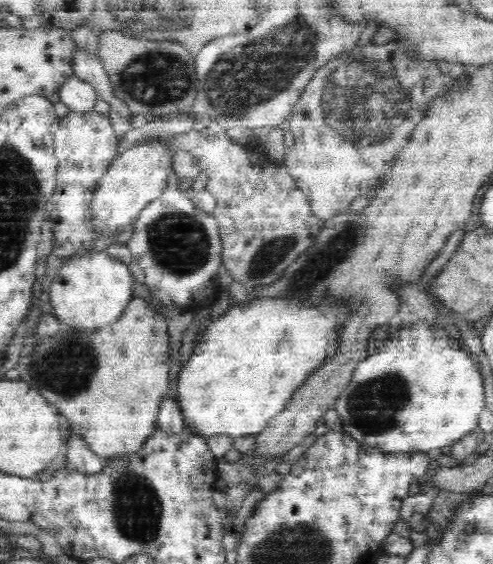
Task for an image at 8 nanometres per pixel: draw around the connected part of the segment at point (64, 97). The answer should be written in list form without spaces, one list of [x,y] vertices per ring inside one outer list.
[[[79,77],[66,81],[59,90],[59,96],[59,100],[66,104],[71,111],[81,113],[92,111],[99,97],[92,84]]]

